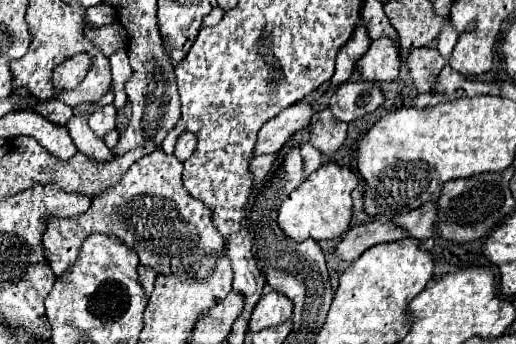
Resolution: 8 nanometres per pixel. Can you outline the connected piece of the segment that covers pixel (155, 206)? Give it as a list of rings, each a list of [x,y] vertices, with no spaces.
[[[155,150],[153,154],[137,160],[123,174],[119,184],[93,196],[89,210],[81,216],[47,216],[43,246],[45,260],[53,266],[55,276],[61,276],[77,260],[85,236],[93,232],[117,236],[127,246],[135,248],[143,266],[149,266],[159,274],[193,268],[199,278],[209,276],[217,262],[217,254],[221,252],[223,238],[213,226],[213,210],[189,196],[183,188],[181,172],[183,164],[173,154]]]

